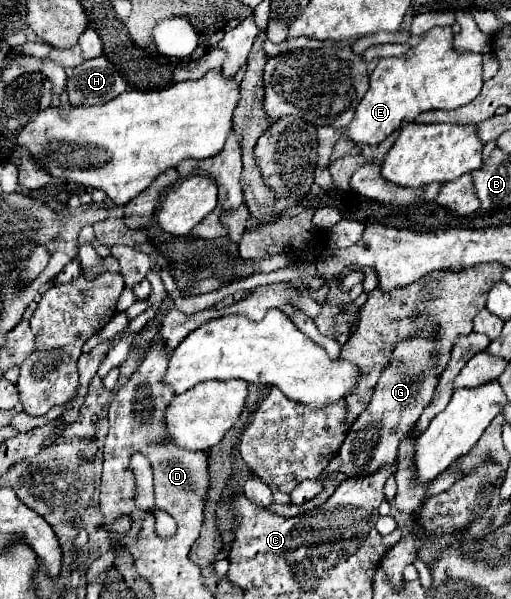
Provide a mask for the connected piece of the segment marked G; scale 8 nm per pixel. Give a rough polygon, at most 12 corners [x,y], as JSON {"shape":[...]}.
{"shape":[[398,342],[338,450],[340,472],[396,462],[400,436],[432,402],[434,346]]}

